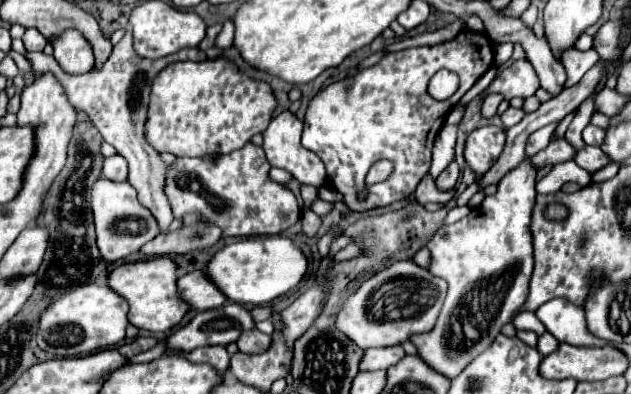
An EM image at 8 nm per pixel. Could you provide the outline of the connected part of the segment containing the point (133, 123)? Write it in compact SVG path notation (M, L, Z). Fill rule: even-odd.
M126 31L126 35L112 47L112 53L104 61L104 65L100 69L92 67L90 71L86 71L82 75L66 73L52 55L46 55L42 51L28 53L26 57L32 61L34 71L52 73L54 77L58 77L58 81L62 83L62 87L68 95L68 101L76 109L84 111L90 117L90 121L94 123L94 127L100 131L104 141L110 143L120 155L126 157L126 161L130 165L128 183L136 189L138 201L142 201L142 205L156 217L160 233L164 233L168 229L168 225L172 223L170 203L166 201L166 195L162 193L162 181L164 181L168 165L162 163L158 157L158 151L154 147L150 147L146 143L146 139L142 139L142 123L146 121L150 81L154 79L158 69L162 69L164 65L168 65L172 61L186 61L186 59L204 61L206 53L200 47L192 47L192 49L182 49L174 55L166 55L162 59L144 59L134 53L132 35L130 35L130 31Z

